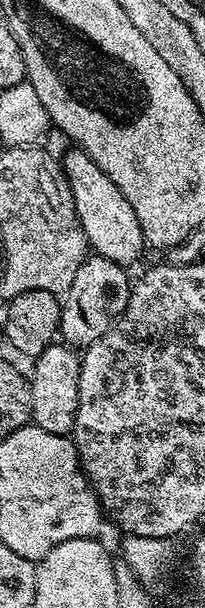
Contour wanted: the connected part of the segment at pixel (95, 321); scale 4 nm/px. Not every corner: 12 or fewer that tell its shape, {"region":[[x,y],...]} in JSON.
{"region":[[95,254],[62,300],[59,335],[83,350],[126,310],[129,269]]}

